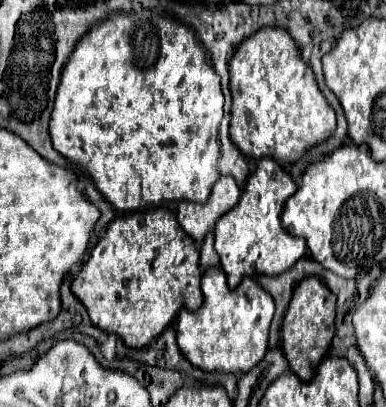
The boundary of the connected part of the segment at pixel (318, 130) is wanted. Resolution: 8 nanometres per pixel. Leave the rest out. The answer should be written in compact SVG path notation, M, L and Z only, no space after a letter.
M263 27L253 35L249 35L237 47L235 55L229 61L229 75L231 75L229 87L233 95L229 137L245 157L253 159L269 157L275 159L277 163L295 163L309 149L325 143L333 135L337 127L335 111L319 91L311 67L301 59L299 47L291 39L291 35L281 27Z

